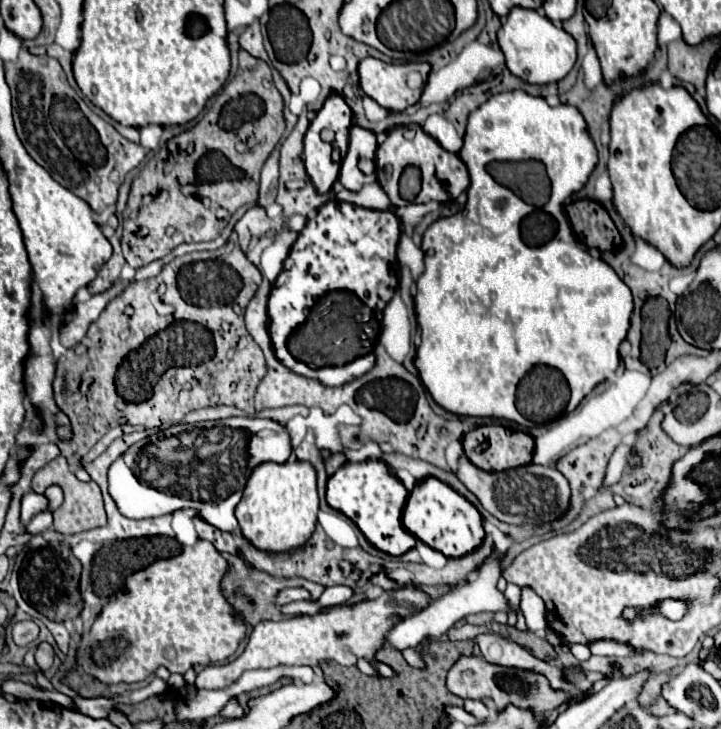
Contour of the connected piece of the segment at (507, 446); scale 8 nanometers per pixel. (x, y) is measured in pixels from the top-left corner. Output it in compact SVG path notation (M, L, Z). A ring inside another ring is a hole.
M481 425L481 427L475 427L475 429L471 429L469 433L463 435L465 455L471 459L471 463L475 463L477 467L481 467L485 471L505 471L505 469L511 469L511 467L527 465L527 463L531 463L533 447L535 447L535 441L533 441L533 437L529 433L525 433L525 431L511 431L511 429L505 429L503 425ZM483 439L489 439L491 447L485 453L477 453L475 447Z

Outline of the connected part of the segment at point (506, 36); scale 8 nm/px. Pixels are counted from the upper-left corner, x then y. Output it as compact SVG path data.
M513 7L507 15L505 25L501 25L497 39L505 53L509 71L527 83L551 83L563 79L577 59L575 39L565 29L555 27L535 9Z

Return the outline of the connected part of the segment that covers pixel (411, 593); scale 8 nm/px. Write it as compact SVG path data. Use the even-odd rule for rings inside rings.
M409 587L401 591L383 591L377 599L367 599L355 605L341 605L333 607L319 615L301 615L281 621L261 621L255 625L249 645L245 651L227 665L209 665L197 675L197 689L225 689L233 685L241 673L249 669L271 669L277 665L319 665L321 661L329 659L339 665L351 667L357 659L373 659L375 651L381 649L381 635L389 631L393 625L389 615L399 615L401 619L409 613L409 609L421 609L431 599L423 593ZM337 631L345 631L345 639L337 643Z

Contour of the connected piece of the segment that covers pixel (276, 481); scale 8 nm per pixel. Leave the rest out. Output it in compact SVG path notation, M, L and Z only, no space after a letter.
M291 457L285 463L261 463L251 471L243 497L235 509L235 517L243 537L255 547L263 551L291 551L301 549L315 531L317 511L317 471L311 463Z

